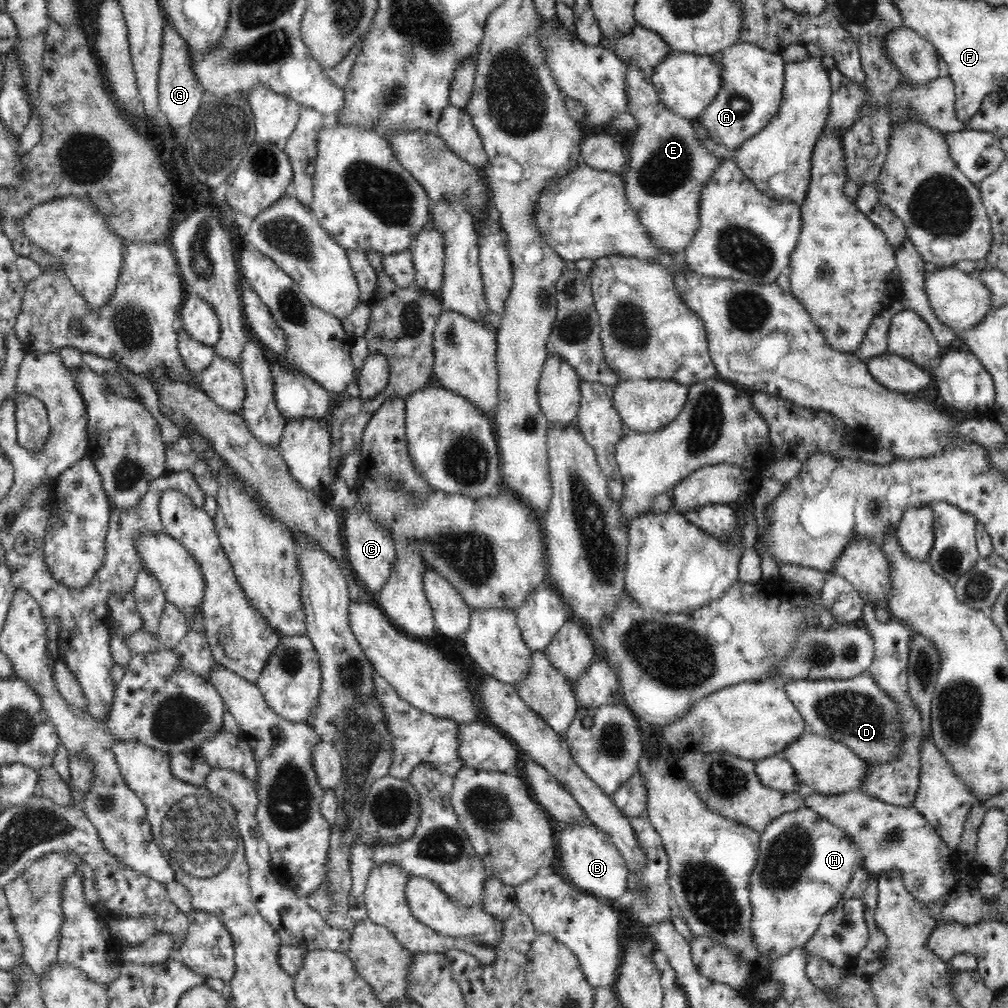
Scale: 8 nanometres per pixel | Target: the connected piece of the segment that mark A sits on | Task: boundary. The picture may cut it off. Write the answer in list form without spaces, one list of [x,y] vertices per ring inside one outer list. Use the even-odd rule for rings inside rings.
[[[742,41],[714,55],[721,62],[722,88],[698,116],[697,123],[706,128],[708,136],[716,143],[734,150],[764,128],[778,112],[786,82],[786,64],[781,53],[772,54]]]

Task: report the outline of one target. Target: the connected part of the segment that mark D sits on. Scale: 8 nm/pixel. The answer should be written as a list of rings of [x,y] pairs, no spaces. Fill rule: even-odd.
[[[866,672],[848,680],[790,679],[782,687],[787,692],[792,705],[802,715],[806,726],[813,733],[830,737],[836,742],[845,744],[850,750],[853,750],[860,758],[866,761],[883,763],[884,761],[891,761],[899,755],[905,734],[901,731],[898,705],[894,703],[889,694],[886,694],[877,686],[874,679]]]

